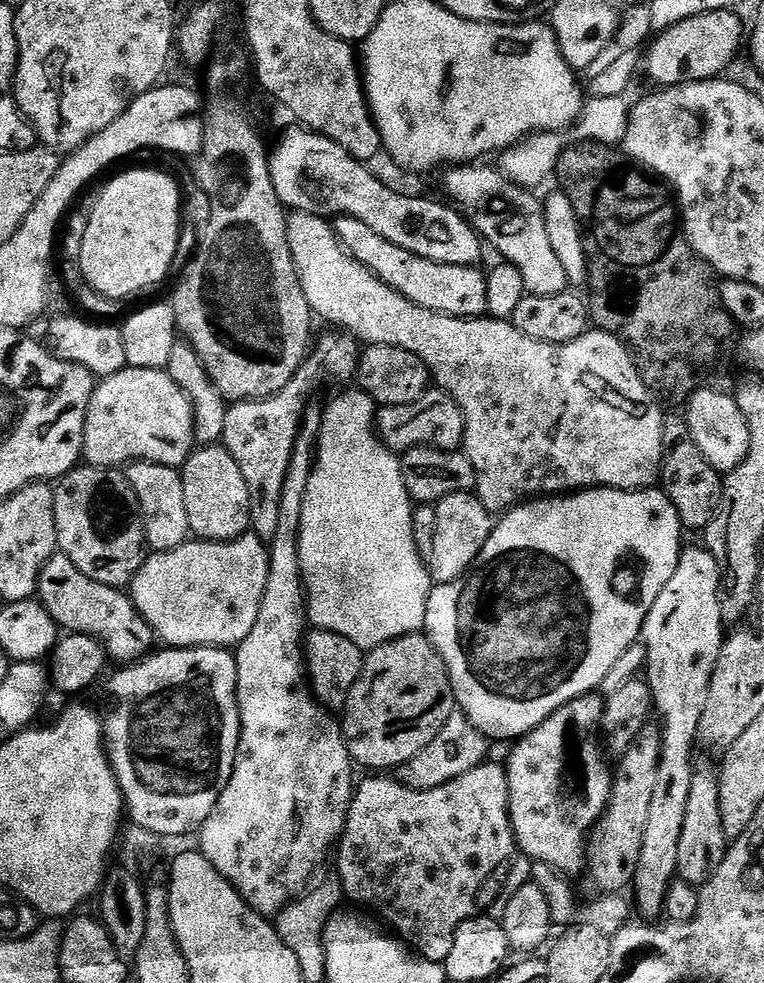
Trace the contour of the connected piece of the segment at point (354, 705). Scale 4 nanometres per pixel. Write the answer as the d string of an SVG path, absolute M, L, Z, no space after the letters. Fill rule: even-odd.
M427 635L403 636L367 653L362 674L358 682L354 682L346 706L342 709L344 741L359 767L361 764L364 768L372 768L368 770L398 770L410 762L414 754L422 754L422 750L426 750L426 746L438 738L442 726L450 722L450 714L457 710L452 679L440 651L432 645Z

